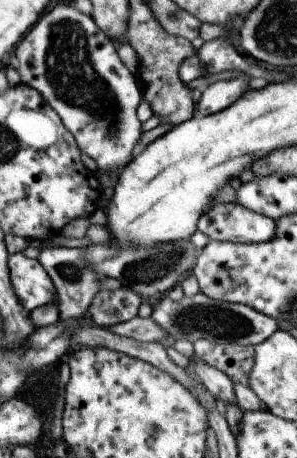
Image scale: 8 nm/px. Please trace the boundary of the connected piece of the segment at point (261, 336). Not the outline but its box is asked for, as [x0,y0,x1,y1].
[151,291,278,347]

